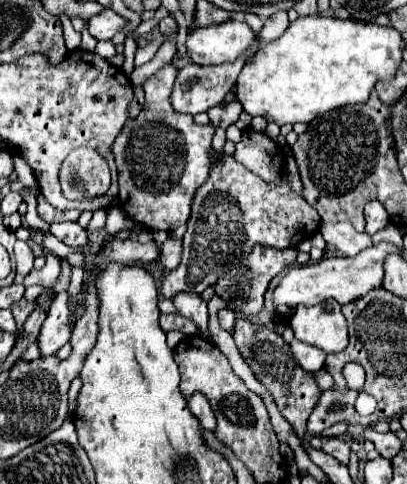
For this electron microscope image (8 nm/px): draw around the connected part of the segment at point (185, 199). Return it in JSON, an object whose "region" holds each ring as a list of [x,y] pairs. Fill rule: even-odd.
{"region":[[[164,64],[144,82],[146,102],[142,112],[128,120],[114,140],[120,184],[120,208],[148,230],[172,232],[190,218],[196,190],[208,180],[212,168],[214,126],[198,126],[190,114],[178,114],[168,106],[168,94],[176,80],[176,66]]]}

